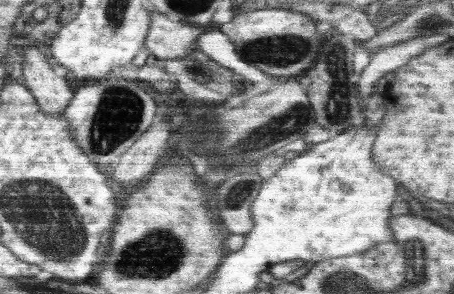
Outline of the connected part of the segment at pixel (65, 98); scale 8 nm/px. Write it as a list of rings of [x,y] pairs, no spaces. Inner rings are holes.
[[[35,43],[29,44],[22,51],[23,56],[23,84],[35,95],[40,108],[50,115],[61,115],[70,106],[74,97],[71,83],[63,81],[63,77],[55,75],[49,59],[43,51],[35,51]],[[33,49],[33,51],[31,51]]]

